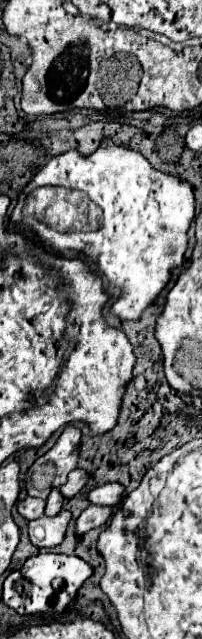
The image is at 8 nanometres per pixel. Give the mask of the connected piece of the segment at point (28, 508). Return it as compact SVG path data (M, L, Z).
M26 497L24 501L18 503L18 513L32 521L32 519L38 519L44 515L44 507L46 507L46 501L44 499L38 499L38 497Z

